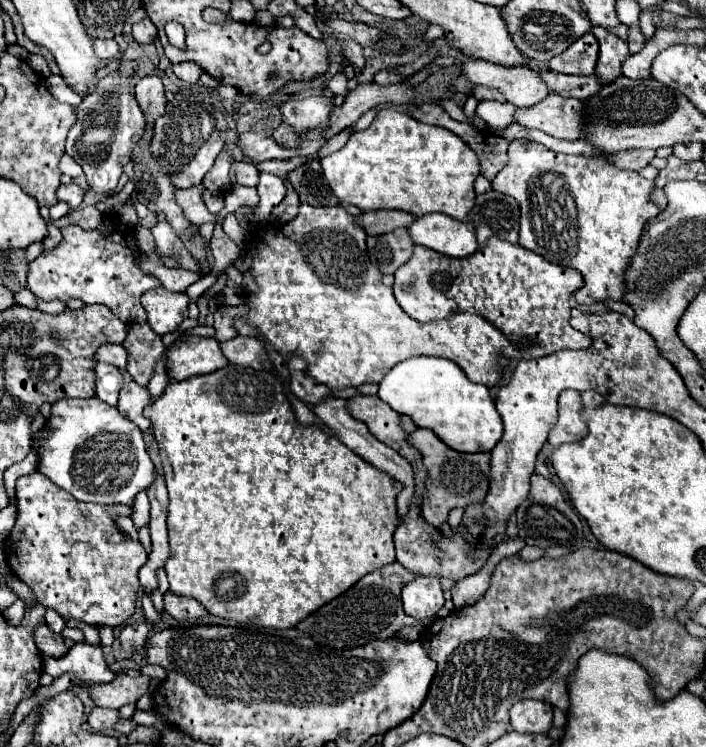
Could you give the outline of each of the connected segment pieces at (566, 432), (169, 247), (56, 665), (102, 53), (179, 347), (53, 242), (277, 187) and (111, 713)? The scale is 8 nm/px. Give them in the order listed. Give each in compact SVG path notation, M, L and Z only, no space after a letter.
M566 389L558 397L558 423L548 435L548 443L554 447L560 447L564 443L572 443L578 439L584 439L588 435L586 421L582 419L582 397L578 391Z
M162 221L156 227L152 227L152 235L154 235L156 247L158 247L158 251L162 255L168 255L168 257L176 259L182 265L182 269L198 271L196 261L192 259L192 255L188 255L184 243L180 243L180 237L172 231L172 225L168 225L166 221Z
M86 641L76 643L60 659L42 657L42 663L44 663L44 671L54 679L68 671L72 671L80 681L86 683L108 683L116 677L114 671L110 671L104 661L102 645L90 645Z
M96 39L94 41L94 51L100 59L114 59L118 57L118 45L114 39Z
M184 335L184 339L176 339L166 349L166 363L168 375L172 381L184 381L194 375L204 375L218 371L220 367L228 365L224 359L220 345L212 337L194 337Z
M48 223L48 229L50 229L50 237L42 243L44 253L46 253L46 251L52 251L52 249L62 241L62 235L60 235L60 229L58 229L58 227L54 227L52 223Z
M260 173L258 195L260 195L260 205L254 209L254 217L258 223L264 223L270 219L270 211L286 197L286 185L280 177L272 173Z
M94 707L88 715L88 725L94 729L94 731L100 731L100 729L110 729L116 721L118 721L118 711L116 709L104 709L104 707Z

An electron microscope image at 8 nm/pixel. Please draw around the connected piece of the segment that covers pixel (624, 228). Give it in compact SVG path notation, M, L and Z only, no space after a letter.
M528 139L512 141L508 147L508 157L508 167L504 167L504 171L496 175L496 179L492 181L492 189L510 195L518 201L522 209L520 245L542 255L554 265L580 271L594 301L624 301L624 275L630 265L630 259L636 253L646 221L660 213L660 209L654 203L648 203L648 195L652 193L654 181L642 179L636 171L614 169L606 161L606 157L586 159L578 155L554 153L544 145Z

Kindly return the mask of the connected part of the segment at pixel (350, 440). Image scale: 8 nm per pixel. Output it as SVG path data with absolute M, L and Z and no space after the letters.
M328 397L328 399L322 399L320 403L316 403L314 405L314 413L322 419L322 423L324 425L328 425L334 433L336 433L336 437L340 439L340 441L344 441L356 455L360 455L364 461L368 461L370 465L374 465L374 467L380 467L382 471L386 471L390 477L394 477L396 481L400 481L400 483L404 483L404 489L400 491L400 495L398 495L398 515L400 515L400 519L408 513L408 503L412 501L412 497L414 497L414 473L412 473L412 465L404 459L404 457L400 457L394 449L390 449L388 445L384 445L384 443L380 443L376 437L372 437L372 433L368 431L368 427L362 423L362 421L356 421L352 415L348 415L348 411L346 411L346 401L344 399L334 399L334 397Z

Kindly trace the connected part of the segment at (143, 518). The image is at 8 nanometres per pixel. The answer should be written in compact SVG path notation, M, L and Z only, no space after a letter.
M140 491L140 495L136 497L136 503L134 503L134 527L140 529L148 523L150 523L150 503L146 497L146 491Z

